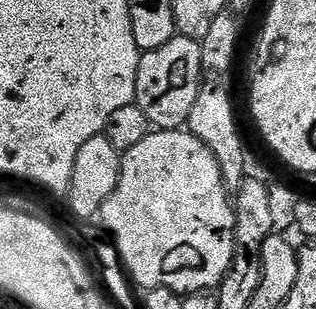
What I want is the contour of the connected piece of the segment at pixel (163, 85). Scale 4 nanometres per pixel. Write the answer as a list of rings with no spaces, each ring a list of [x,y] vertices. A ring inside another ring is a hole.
[[[179,35],[172,37],[170,43],[149,53],[141,53],[134,104],[146,111],[149,126],[157,130],[187,126],[190,110],[194,108],[194,99],[198,99],[205,73],[200,42]]]

